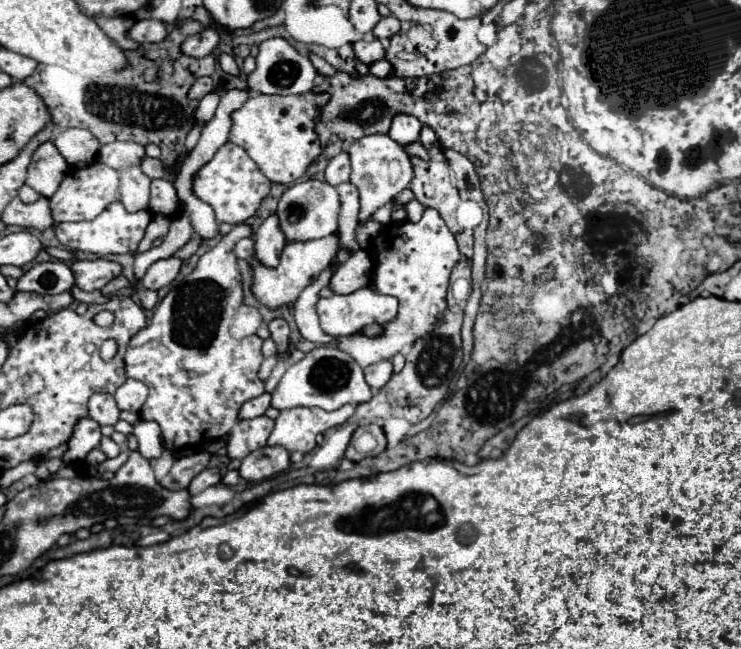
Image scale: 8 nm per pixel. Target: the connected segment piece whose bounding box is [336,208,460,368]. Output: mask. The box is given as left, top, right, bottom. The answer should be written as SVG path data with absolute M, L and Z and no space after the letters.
M426 208L420 222L416 224L388 224L388 228L384 228L370 242L368 252L374 260L370 284L374 284L374 292L398 298L398 316L390 320L390 324L382 324L382 334L378 336L366 336L358 332L336 338L336 346L342 352L350 354L362 368L380 360L390 360L394 354L402 352L404 346L420 340L438 324L434 310L446 310L446 290L450 272L460 260L458 244L444 220L440 218L438 210L434 208Z

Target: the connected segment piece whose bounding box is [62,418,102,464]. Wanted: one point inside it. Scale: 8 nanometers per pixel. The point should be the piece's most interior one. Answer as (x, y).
(86, 436)

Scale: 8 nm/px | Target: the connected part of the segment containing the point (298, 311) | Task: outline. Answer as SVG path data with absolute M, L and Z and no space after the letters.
M326 268L316 282L312 282L294 302L294 318L298 324L300 334L316 344L334 344L334 338L330 338L328 334L324 334L318 328L318 320L316 320L316 310L314 310L314 302L318 300L318 292L328 286L328 280L332 276L332 268Z

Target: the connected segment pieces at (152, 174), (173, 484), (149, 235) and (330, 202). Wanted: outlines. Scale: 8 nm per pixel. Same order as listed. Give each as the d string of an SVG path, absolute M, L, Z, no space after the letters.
M144 158L142 164L140 164L142 172L148 176L148 178L164 178L164 168L162 168L162 162L160 160L154 160L154 158Z
M206 452L178 458L174 462L172 470L160 480L160 484L168 490L184 490L184 488L188 488L190 480L208 466L208 460L210 460L210 454L206 454Z
M154 214L148 228L146 228L146 236L140 244L140 252L148 250L152 246L152 240L154 238L164 238L168 234L168 226L170 226L170 218L164 216L164 214Z
M304 180L288 186L288 190L280 196L276 216L280 222L280 228L286 236L286 242L290 240L318 240L326 238L338 232L338 212L340 212L340 196L334 186L320 180Z

